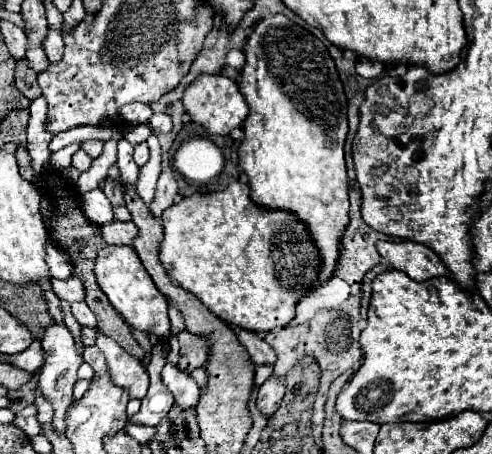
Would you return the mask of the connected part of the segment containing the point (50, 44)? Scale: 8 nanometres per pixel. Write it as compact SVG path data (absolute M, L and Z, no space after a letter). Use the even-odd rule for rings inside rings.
M49 28L43 46L45 46L45 54L47 54L47 58L51 62L61 60L61 54L63 54L63 38L61 38L61 32L59 30Z

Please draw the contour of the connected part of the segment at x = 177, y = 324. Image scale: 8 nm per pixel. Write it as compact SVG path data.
M169 304L168 315L171 322L171 328L174 330L185 330L184 319L180 311L173 305Z

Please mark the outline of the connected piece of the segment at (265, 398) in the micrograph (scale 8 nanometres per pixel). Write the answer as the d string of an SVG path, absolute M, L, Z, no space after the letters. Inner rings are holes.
M269 376L261 386L259 386L259 396L257 396L257 408L265 414L265 416L271 416L279 404L281 404L281 398L285 394L285 384L281 382L279 376Z

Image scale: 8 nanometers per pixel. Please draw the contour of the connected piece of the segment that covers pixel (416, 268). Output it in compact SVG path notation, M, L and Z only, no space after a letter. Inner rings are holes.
M409 240L377 242L377 250L383 258L391 262L393 268L405 272L411 280L417 280L417 282L425 282L429 278L449 274L439 254L435 254L435 250L431 250L425 244L409 242Z

